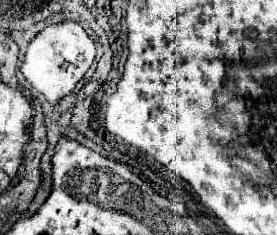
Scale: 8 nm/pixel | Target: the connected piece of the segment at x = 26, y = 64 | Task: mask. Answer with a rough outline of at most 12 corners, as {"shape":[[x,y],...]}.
{"shape":[[78,22],[48,24],[26,50],[22,76],[52,104],[94,60]]}

